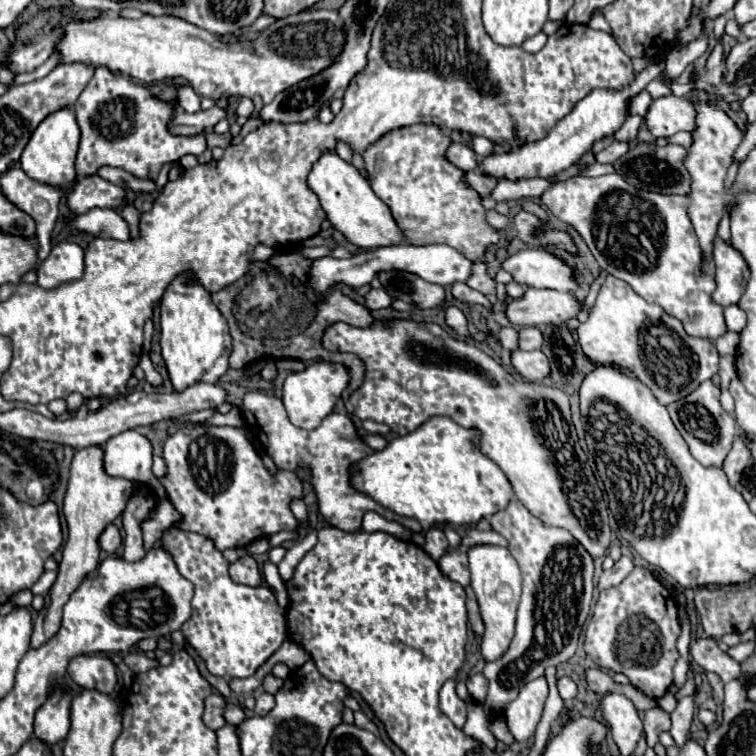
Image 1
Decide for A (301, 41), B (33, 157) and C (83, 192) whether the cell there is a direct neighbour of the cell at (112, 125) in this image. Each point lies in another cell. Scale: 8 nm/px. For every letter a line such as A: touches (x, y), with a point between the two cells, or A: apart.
A: touches (122, 74)
B: touches (78, 144)
C: touches (87, 175)

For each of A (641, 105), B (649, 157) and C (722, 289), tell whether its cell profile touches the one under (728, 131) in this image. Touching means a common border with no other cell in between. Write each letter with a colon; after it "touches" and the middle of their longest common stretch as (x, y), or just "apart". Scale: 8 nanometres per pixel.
A: apart
B: touches (687, 172)
C: touches (712, 252)

